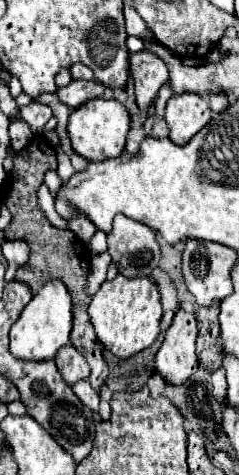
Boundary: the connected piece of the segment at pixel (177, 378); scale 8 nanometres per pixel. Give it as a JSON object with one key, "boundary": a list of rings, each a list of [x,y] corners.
{"boundary":[[[180,308],[164,336],[154,362],[154,372],[160,374],[168,384],[180,386],[196,372],[196,336],[198,322],[194,314]]]}

